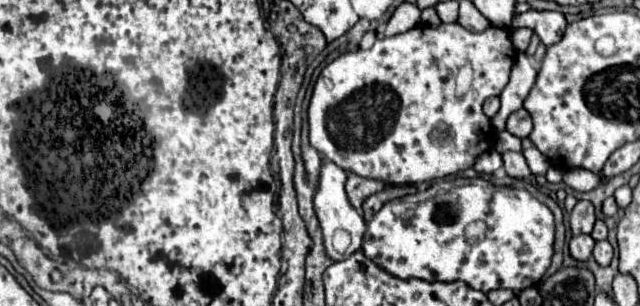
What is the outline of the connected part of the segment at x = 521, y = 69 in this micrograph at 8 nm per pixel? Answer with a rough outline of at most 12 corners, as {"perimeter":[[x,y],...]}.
{"perimeter":[[517,54],[511,80],[499,96],[501,108],[491,120],[505,130],[509,114],[523,106],[537,70],[529,56]]}

